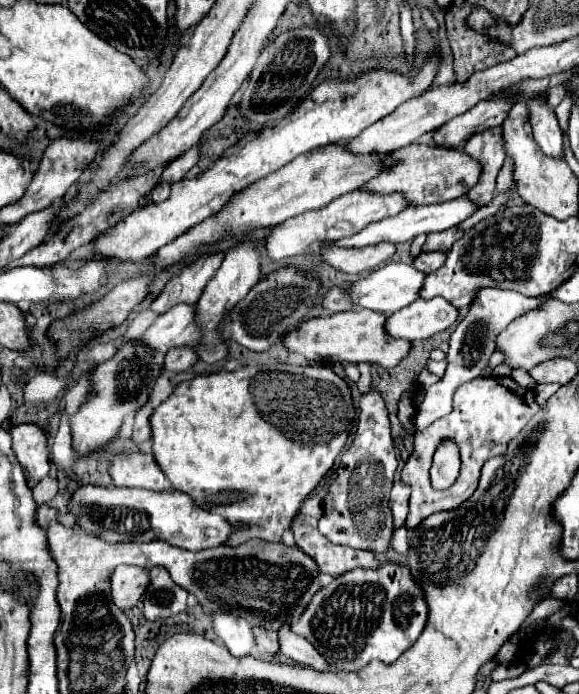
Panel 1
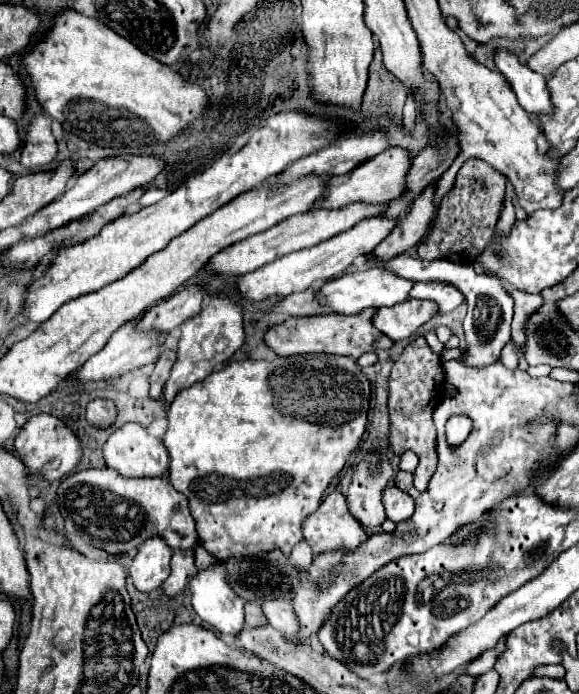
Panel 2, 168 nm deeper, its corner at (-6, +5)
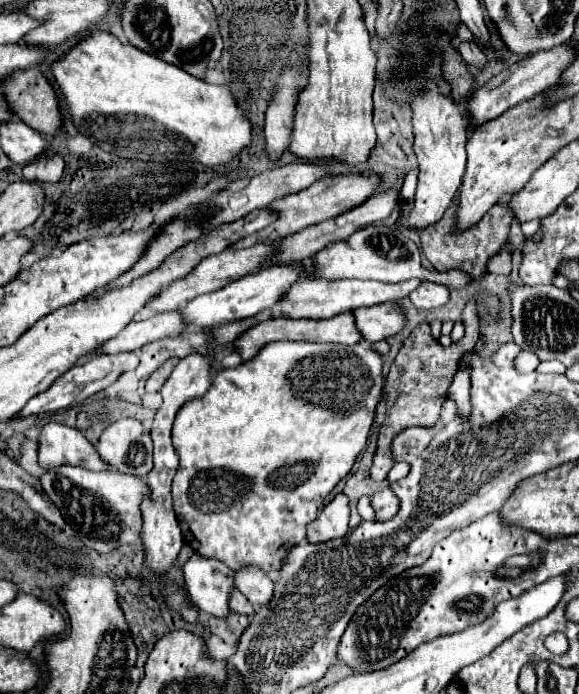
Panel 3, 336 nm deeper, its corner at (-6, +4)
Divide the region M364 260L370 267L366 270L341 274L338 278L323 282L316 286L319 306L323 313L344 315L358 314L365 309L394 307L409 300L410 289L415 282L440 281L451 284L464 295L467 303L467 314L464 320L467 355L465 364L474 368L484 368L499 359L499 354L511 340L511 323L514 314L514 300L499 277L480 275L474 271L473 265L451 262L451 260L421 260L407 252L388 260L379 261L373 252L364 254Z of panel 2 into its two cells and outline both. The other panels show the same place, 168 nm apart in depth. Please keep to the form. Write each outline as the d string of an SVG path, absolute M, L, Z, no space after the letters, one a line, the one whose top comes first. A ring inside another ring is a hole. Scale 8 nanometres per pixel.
M373 252L364 254L364 260L370 267L380 267L389 270L412 282L440 281L451 284L464 295L467 303L467 314L464 320L467 355L463 358L465 364L474 368L484 368L499 359L499 354L511 340L511 323L514 314L514 300L505 287L502 287L499 277L480 275L474 271L473 265L451 262L451 260L421 260L407 252L388 260L379 261Z
M368 267L366 270L348 272L329 280L329 282L323 282L316 286L316 291L319 297L319 306L323 313L353 315L363 312L367 308L394 307L395 304L409 300L410 289L414 284L412 280L396 276L389 270L382 270L380 267Z

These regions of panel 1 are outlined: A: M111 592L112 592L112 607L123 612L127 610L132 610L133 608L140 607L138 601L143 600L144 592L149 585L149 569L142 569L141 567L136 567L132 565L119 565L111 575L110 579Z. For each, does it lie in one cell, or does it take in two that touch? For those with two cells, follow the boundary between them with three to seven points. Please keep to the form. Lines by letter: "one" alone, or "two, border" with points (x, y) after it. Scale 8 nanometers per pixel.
A: one

